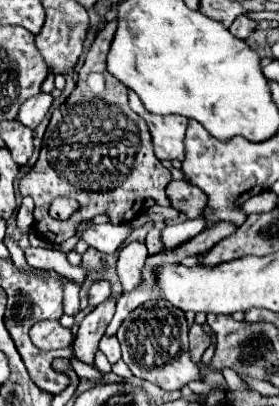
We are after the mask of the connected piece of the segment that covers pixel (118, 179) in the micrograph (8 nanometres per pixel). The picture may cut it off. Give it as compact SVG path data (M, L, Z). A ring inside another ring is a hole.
M110 19L96 35L78 73L76 89L52 113L42 149L56 149L56 165L44 171L32 169L20 179L20 193L30 195L36 203L34 229L44 233L52 245L70 239L76 233L78 221L88 221L96 215L130 223L142 213L144 199L148 197L162 207L170 205L166 185L172 181L172 175L154 155L146 121L128 107L128 89L106 69L106 55L116 27L116 19ZM62 195L80 201L80 209L68 221L58 221L48 215L50 201Z

